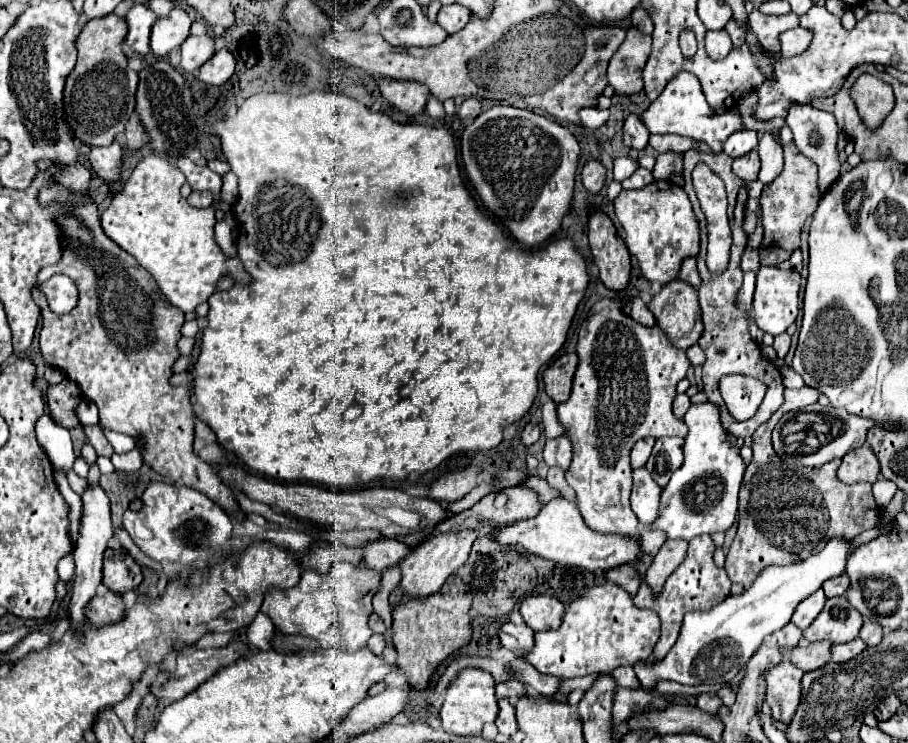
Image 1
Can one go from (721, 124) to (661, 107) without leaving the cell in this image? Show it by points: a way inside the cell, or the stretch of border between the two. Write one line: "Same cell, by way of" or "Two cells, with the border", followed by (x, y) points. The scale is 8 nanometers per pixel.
Same cell, by way of (692, 117), (678, 103)

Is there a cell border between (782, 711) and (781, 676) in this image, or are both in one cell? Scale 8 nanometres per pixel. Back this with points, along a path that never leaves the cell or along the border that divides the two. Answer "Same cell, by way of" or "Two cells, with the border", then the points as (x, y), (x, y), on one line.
Same cell, by way of (783, 693)

